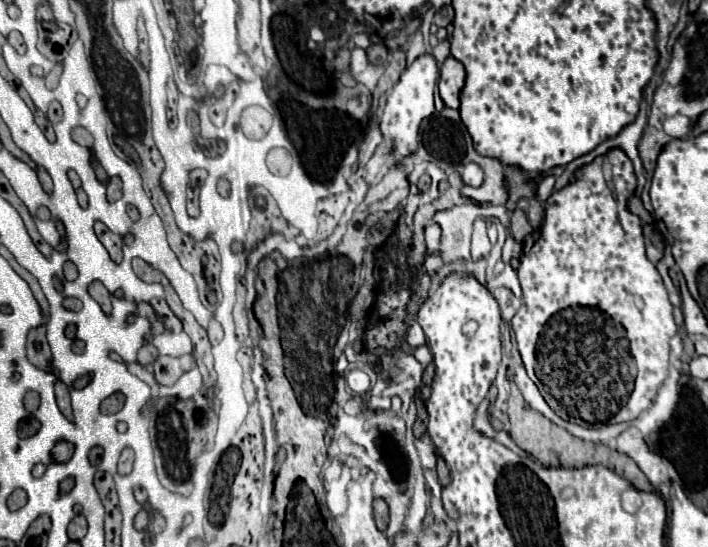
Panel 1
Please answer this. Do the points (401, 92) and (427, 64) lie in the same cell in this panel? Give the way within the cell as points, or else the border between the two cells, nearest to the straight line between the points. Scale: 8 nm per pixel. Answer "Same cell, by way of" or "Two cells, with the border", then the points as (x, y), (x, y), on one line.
Same cell, by way of (425, 76)

